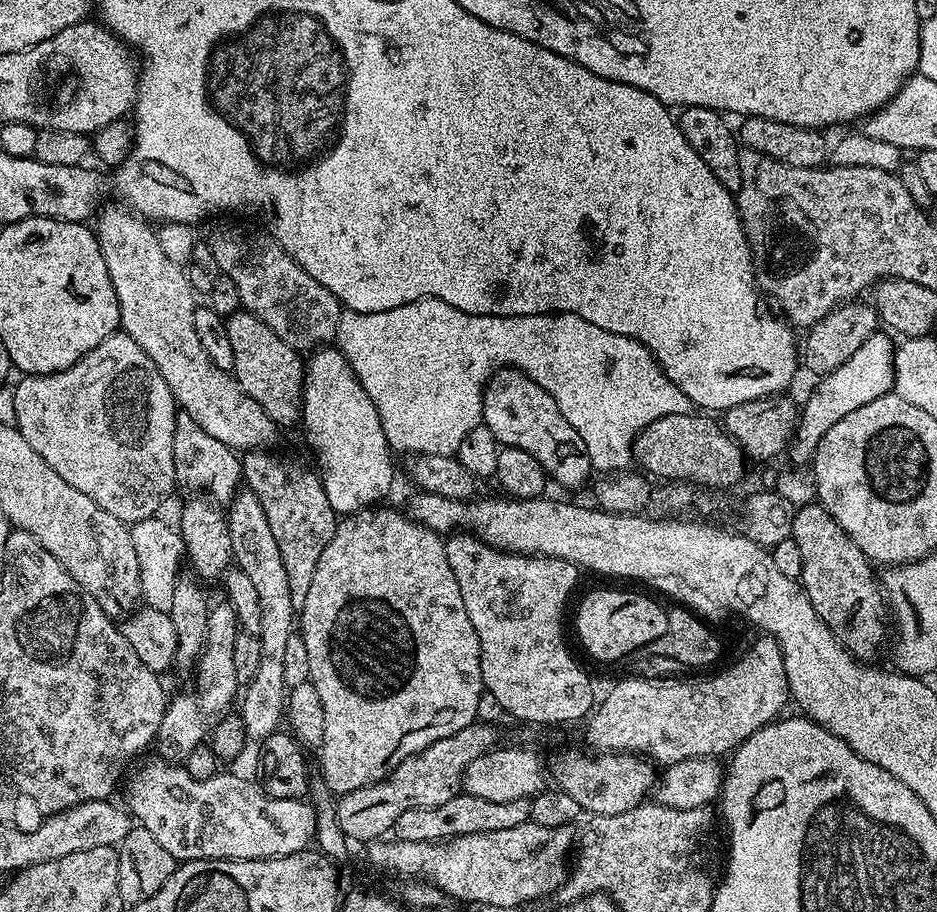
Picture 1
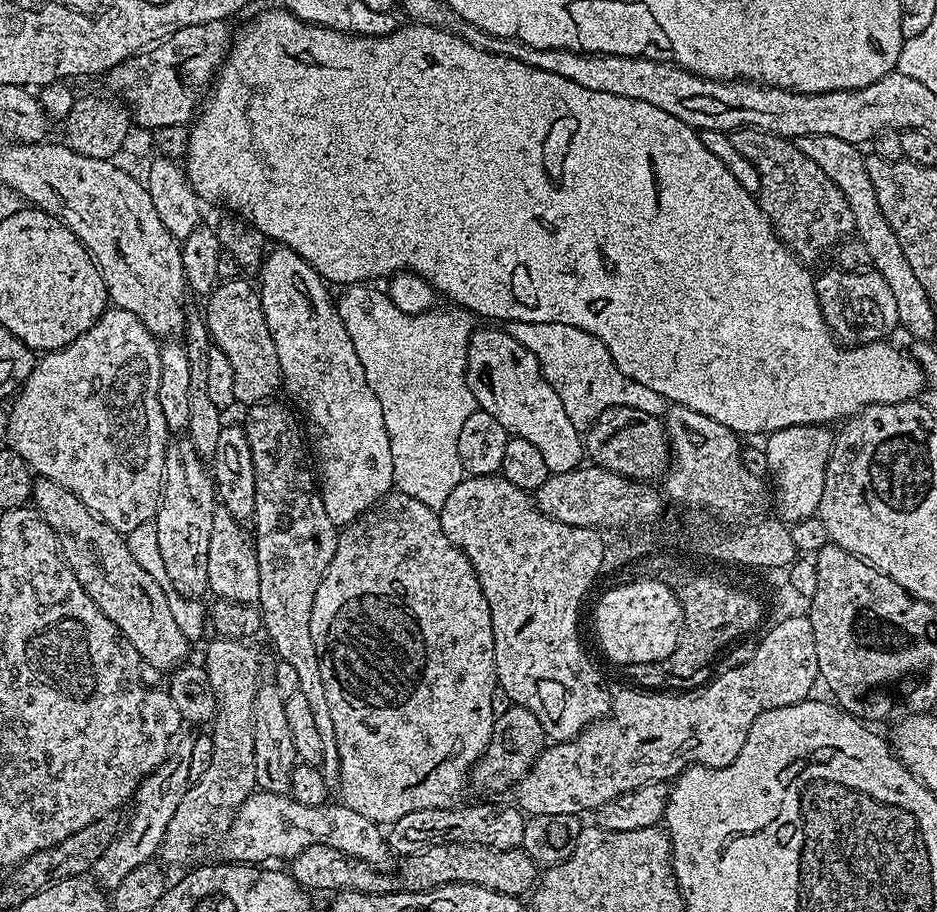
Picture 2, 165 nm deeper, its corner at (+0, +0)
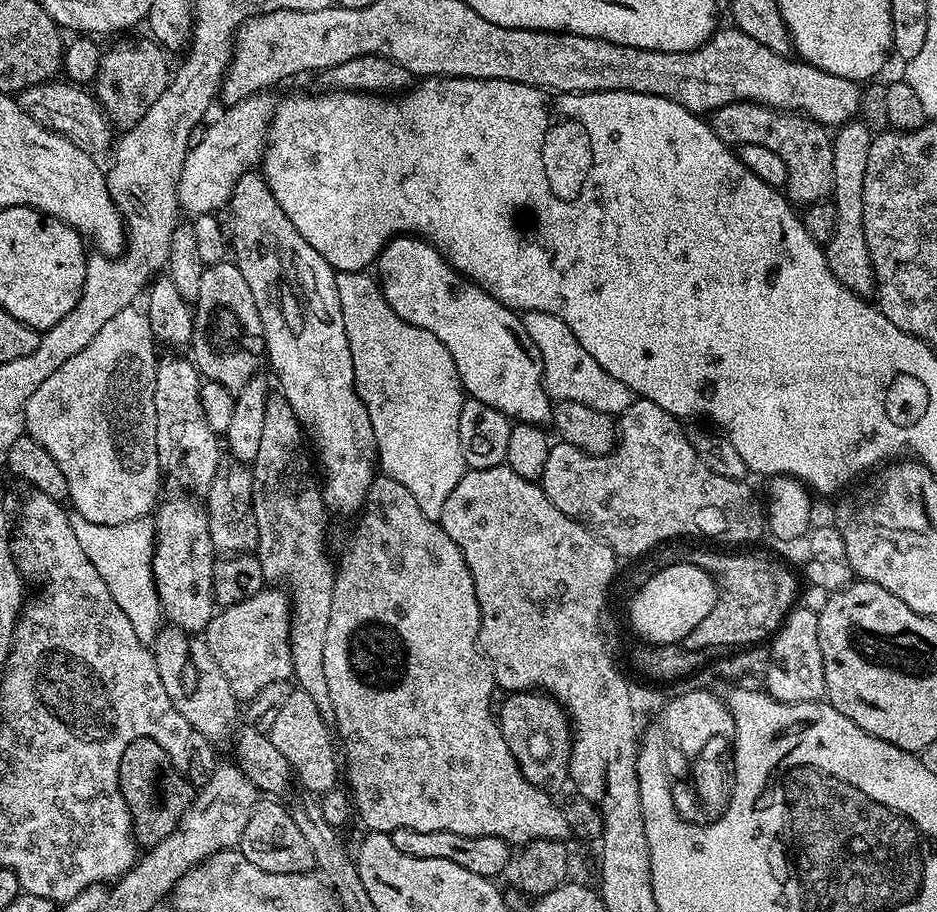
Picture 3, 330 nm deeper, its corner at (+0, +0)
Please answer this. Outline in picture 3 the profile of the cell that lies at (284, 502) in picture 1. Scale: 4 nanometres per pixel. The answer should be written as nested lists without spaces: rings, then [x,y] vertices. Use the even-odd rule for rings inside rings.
[[[274,392],[268,397],[262,443],[258,445],[258,458],[252,461],[250,467],[254,518],[258,522],[258,542],[254,555],[260,560],[265,581],[283,586],[292,606],[292,680],[299,691],[314,698],[318,714],[322,714],[322,722],[326,722],[328,728],[335,729],[336,715],[330,702],[330,686],[326,686],[322,653],[326,647],[330,606],[334,602],[337,565],[328,557],[328,544],[324,541],[326,507],[321,481],[314,471],[314,460],[306,447],[304,429],[283,393]]]

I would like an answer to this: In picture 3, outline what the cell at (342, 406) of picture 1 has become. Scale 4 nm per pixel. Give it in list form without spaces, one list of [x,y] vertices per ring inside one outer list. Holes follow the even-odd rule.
[[[249,170],[240,175],[240,180],[232,192],[230,207],[234,216],[234,236],[230,241],[230,252],[238,270],[242,270],[242,278],[246,278],[246,286],[250,286],[250,294],[254,294],[254,306],[258,306],[258,318],[262,322],[262,330],[264,331],[266,360],[267,363],[272,363],[273,373],[271,372],[271,375],[274,380],[274,375],[276,375],[276,380],[280,383],[279,391],[290,402],[290,407],[297,416],[301,428],[304,429],[305,437],[310,443],[320,475],[325,507],[342,514],[357,513],[363,507],[369,484],[376,475],[376,439],[374,438],[373,426],[370,424],[370,414],[366,410],[362,398],[356,393],[354,362],[350,354],[350,342],[346,338],[346,326],[342,322],[342,306],[338,302],[338,290],[336,289],[336,272],[326,262],[326,258],[322,258],[322,254],[318,254],[318,250],[314,250],[314,246],[310,246],[310,242],[306,242],[306,238],[302,238],[302,234],[298,234],[298,230],[294,230],[294,222],[290,222],[290,218],[286,218],[282,206],[278,206],[274,194],[270,190],[268,181],[259,171]]]

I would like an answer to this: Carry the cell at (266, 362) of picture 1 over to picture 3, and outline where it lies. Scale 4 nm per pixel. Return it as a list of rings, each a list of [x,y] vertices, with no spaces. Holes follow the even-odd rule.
[[[234,262],[210,264],[202,274],[202,286],[198,290],[198,298],[194,302],[194,330],[190,345],[190,359],[199,370],[204,380],[222,382],[222,386],[239,390],[250,382],[250,378],[261,371],[260,360],[265,359],[264,331],[258,318],[258,306],[254,306],[254,294],[250,294],[250,286],[246,286],[246,278],[242,278],[242,270]]]

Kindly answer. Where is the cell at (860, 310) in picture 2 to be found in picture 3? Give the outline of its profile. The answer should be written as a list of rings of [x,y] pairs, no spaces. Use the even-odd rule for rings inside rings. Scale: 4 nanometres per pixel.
[[[857,118],[840,125],[835,129],[831,137],[833,150],[833,180],[830,202],[836,208],[836,221],[834,222],[834,234],[828,244],[823,245],[824,257],[838,282],[849,288],[855,296],[871,297],[877,291],[878,285],[874,266],[870,258],[870,250],[866,246],[866,234],[864,233],[864,183],[866,182],[866,158],[870,158],[870,146],[872,145],[873,129],[870,130]]]

